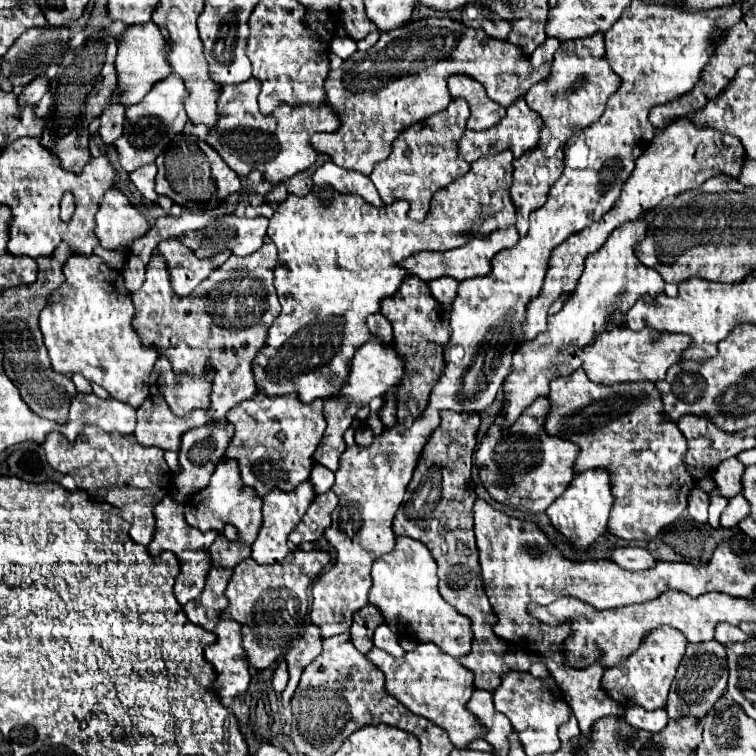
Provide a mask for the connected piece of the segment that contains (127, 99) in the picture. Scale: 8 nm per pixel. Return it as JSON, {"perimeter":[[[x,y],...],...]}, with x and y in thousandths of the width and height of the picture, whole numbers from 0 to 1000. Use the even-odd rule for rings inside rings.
{"perimeter":[[[201,28],[169,36],[164,46],[159,46],[156,52],[159,52],[159,65],[153,73],[156,120],[151,123],[148,136],[159,134],[167,142],[172,142],[185,136],[185,131],[190,131],[190,126],[198,120],[198,115],[206,107],[220,104],[228,97],[228,89],[222,89],[222,78],[217,78],[217,73],[222,73],[222,57],[217,57],[217,46],[212,44],[212,36],[206,36],[206,30]]]}

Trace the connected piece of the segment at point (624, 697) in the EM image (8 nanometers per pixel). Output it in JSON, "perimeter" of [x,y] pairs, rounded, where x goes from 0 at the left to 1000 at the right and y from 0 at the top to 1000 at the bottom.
{"perimeter":[[[870,829],[847,851],[847,856],[831,866],[831,872],[823,872],[810,888],[799,888],[796,909],[799,914],[817,927],[825,935],[833,933],[849,933],[852,938],[873,938],[881,933],[881,922],[886,914],[886,903],[894,893],[897,877],[905,869],[910,848],[905,845],[905,837],[894,835],[892,829]]]}

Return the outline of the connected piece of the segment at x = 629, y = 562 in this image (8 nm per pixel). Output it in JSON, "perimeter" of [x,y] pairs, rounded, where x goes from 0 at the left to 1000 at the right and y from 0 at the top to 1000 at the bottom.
{"perimeter":[[[847,724],[810,726],[810,742],[831,755],[847,755],[865,747],[865,737],[854,726],[847,726]]]}

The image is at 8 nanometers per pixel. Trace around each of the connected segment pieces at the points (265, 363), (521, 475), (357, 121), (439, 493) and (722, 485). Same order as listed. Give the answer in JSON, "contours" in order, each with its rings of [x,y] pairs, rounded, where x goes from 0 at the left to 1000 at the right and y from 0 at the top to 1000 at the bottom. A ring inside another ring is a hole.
{"contours":[[[[669,198],[632,210],[632,224],[627,213],[624,224],[616,231],[577,253],[569,269],[569,279],[558,295],[545,295],[538,283],[541,269],[534,265],[524,265],[519,271],[503,276],[481,269],[481,263],[476,263],[474,258],[439,258],[439,269],[423,271],[423,266],[418,263],[418,253],[410,253],[402,261],[384,258],[378,266],[373,266],[365,282],[357,287],[354,298],[354,313],[368,327],[362,374],[373,411],[354,438],[354,459],[349,459],[347,467],[341,467],[341,472],[336,475],[336,493],[347,493],[365,509],[339,507],[341,517],[349,515],[349,520],[354,522],[392,520],[402,533],[413,533],[421,525],[434,528],[434,522],[444,522],[444,517],[450,517],[450,512],[460,507],[460,491],[471,459],[492,446],[492,440],[484,435],[484,419],[489,414],[500,414],[503,401],[513,390],[521,390],[534,369],[545,366],[542,358],[534,358],[534,353],[529,353],[529,345],[556,332],[593,332],[611,327],[627,313],[640,313],[646,308],[643,292],[648,290],[651,295],[656,295],[656,303],[680,298],[680,274],[677,263],[672,261],[672,247],[677,242],[675,229],[680,225],[679,209],[677,201]]],[[[714,525],[698,536],[693,549],[672,567],[667,565],[667,549],[661,546],[640,575],[630,597],[632,628],[659,665],[675,665],[688,676],[717,679],[751,647],[751,639],[759,631],[759,610],[767,597],[759,586],[725,575],[720,570],[720,549],[725,549],[725,528]]],[[[593,20],[550,25],[534,36],[505,44],[497,60],[484,67],[471,67],[455,81],[450,91],[437,94],[431,104],[431,136],[450,152],[450,168],[442,176],[418,176],[410,189],[418,200],[434,202],[444,218],[476,226],[479,231],[489,231],[495,216],[513,210],[516,192],[529,173],[593,142],[593,136],[598,134],[593,120],[595,99],[614,97],[619,102],[632,104],[651,134],[661,136],[664,142],[675,142],[683,131],[693,128],[704,112],[725,104],[728,91],[728,83],[720,83],[720,89],[704,89],[701,75],[693,73],[693,67],[688,67],[688,62],[683,62],[680,57],[653,52],[635,38],[614,36]]],[[[585,544],[582,552],[585,554],[579,567],[566,578],[566,586],[561,589],[558,604],[548,620],[548,636],[540,642],[534,665],[526,671],[519,697],[524,708],[545,710],[569,726],[574,742],[579,745],[582,787],[598,803],[603,803],[603,808],[622,816],[624,821],[624,864],[611,872],[611,880],[627,890],[627,909],[653,914],[661,903],[661,896],[672,890],[672,882],[664,872],[669,851],[653,837],[656,813],[646,798],[640,769],[635,766],[632,724],[627,716],[624,668],[630,655],[616,647],[616,639],[624,628],[624,602],[630,594],[635,549]],[[603,549],[608,549],[608,560]]],[[[960,607],[958,612],[952,612],[952,618],[947,618],[942,626],[942,634],[950,642],[950,652],[960,660],[976,655],[979,644],[984,644],[979,639],[981,626],[984,626],[984,615],[976,607]]]]}

